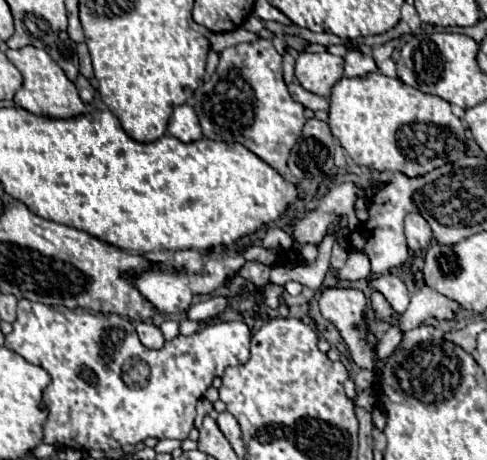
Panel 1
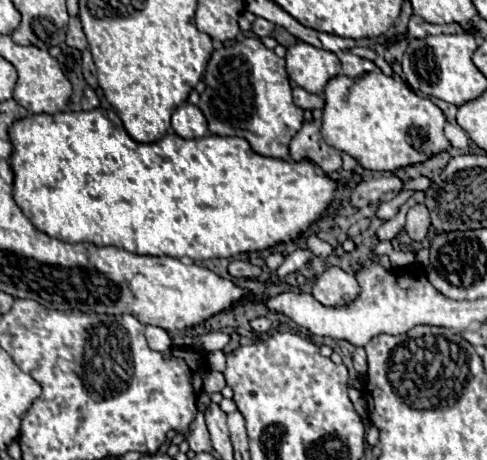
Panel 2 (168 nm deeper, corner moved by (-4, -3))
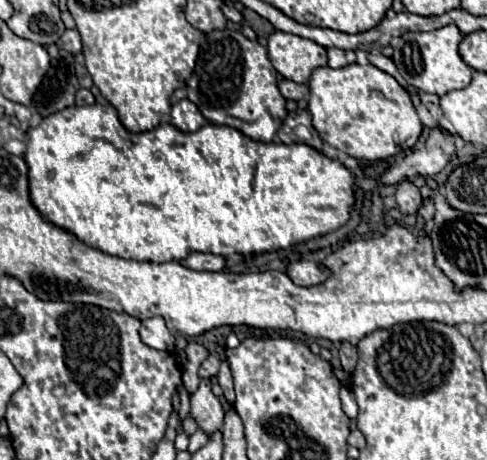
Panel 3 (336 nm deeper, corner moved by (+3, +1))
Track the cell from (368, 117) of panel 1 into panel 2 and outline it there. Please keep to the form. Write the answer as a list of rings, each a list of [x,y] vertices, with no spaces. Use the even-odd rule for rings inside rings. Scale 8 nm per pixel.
[[[368,72],[356,80],[336,76],[324,90],[326,106],[322,136],[334,148],[350,154],[362,168],[374,172],[396,172],[422,164],[450,148],[444,136],[446,114],[428,98],[414,94],[402,80],[382,72]]]

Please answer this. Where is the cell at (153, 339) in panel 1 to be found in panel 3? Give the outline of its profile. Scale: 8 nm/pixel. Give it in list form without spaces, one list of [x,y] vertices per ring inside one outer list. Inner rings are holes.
[[[153,316],[141,322],[141,340],[155,348],[155,350],[165,350],[165,352],[173,352],[175,348],[175,336],[167,330],[165,320],[161,316]]]

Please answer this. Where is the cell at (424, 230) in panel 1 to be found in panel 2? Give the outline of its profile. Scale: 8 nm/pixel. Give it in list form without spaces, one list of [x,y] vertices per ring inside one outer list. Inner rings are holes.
[[[416,204],[408,210],[404,230],[414,242],[424,242],[426,240],[428,230],[430,230],[430,214],[422,204]]]

